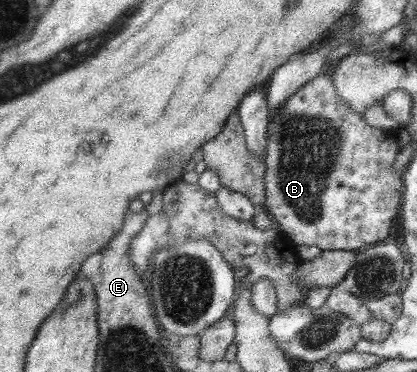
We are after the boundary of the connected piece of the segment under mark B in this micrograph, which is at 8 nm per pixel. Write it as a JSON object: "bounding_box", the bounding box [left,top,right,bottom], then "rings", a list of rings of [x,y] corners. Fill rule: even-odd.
{"bounding_box":[262,75,401,251],"rings":[[[317,75],[308,83],[303,84],[298,90],[294,91],[275,112],[270,112],[267,124],[266,147],[264,148],[265,157],[263,165],[263,189],[265,192],[264,202],[262,206],[268,215],[268,219],[274,221],[279,230],[286,234],[289,240],[295,246],[315,246],[321,251],[356,251],[366,246],[374,245],[382,242],[388,236],[390,230],[390,220],[396,217],[399,212],[401,203],[401,177],[398,176],[392,168],[394,160],[398,153],[396,141],[394,137],[395,129],[383,130],[368,126],[360,114],[352,112],[346,104],[344,104],[335,93],[334,87],[330,81],[330,76]]]}

